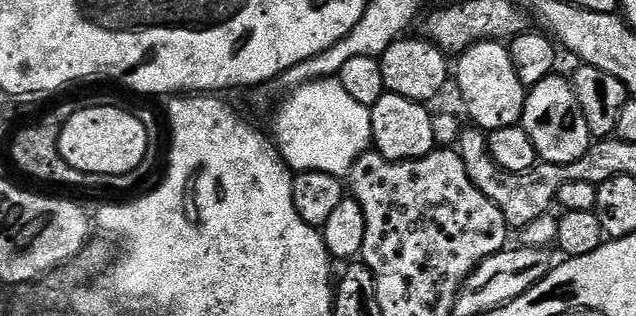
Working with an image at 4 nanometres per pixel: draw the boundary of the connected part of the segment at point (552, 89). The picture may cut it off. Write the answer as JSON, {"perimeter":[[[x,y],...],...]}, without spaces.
{"perimeter":[[[560,73],[546,76],[525,94],[522,126],[534,141],[537,156],[546,163],[577,163],[594,142],[571,82]]]}

